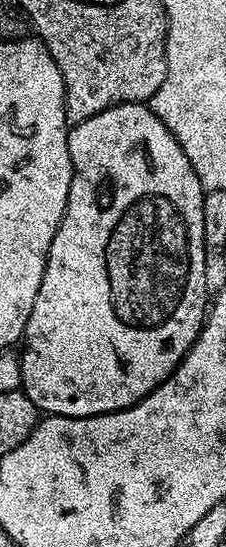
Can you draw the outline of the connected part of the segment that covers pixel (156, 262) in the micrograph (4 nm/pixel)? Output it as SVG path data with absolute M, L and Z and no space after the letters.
M142 102L118 104L106 112L98 112L98 116L90 116L90 120L75 123L68 131L68 147L72 161L70 196L66 212L62 216L62 224L50 244L46 272L38 288L38 300L34 300L30 320L24 329L24 350L19 351L22 368L20 385L25 396L36 405L37 411L45 415L89 418L95 414L113 414L115 410L125 410L135 402L141 402L147 394L154 392L175 374L178 364L200 335L206 311L210 306L202 240L202 204L206 191L194 168L190 168L190 160L186 160L186 152L182 152L178 140L174 140L166 124L162 124L162 120L158 120L151 108Z

